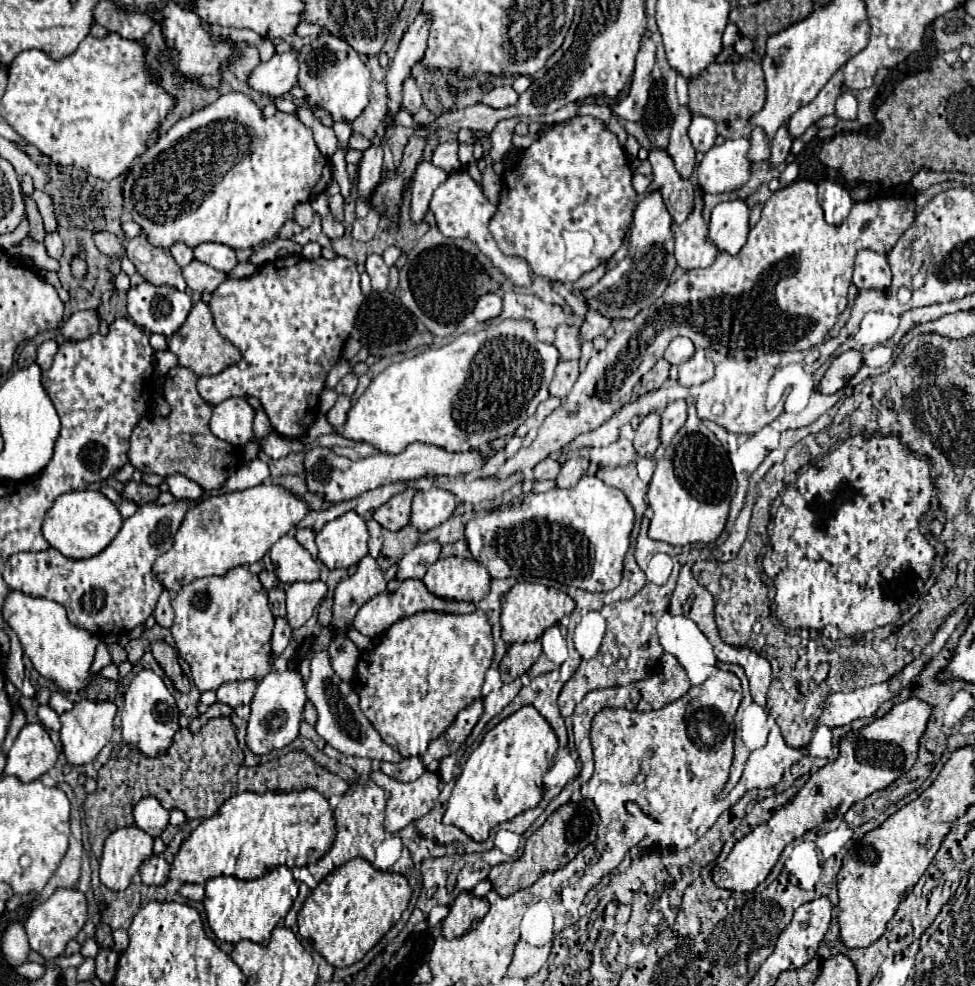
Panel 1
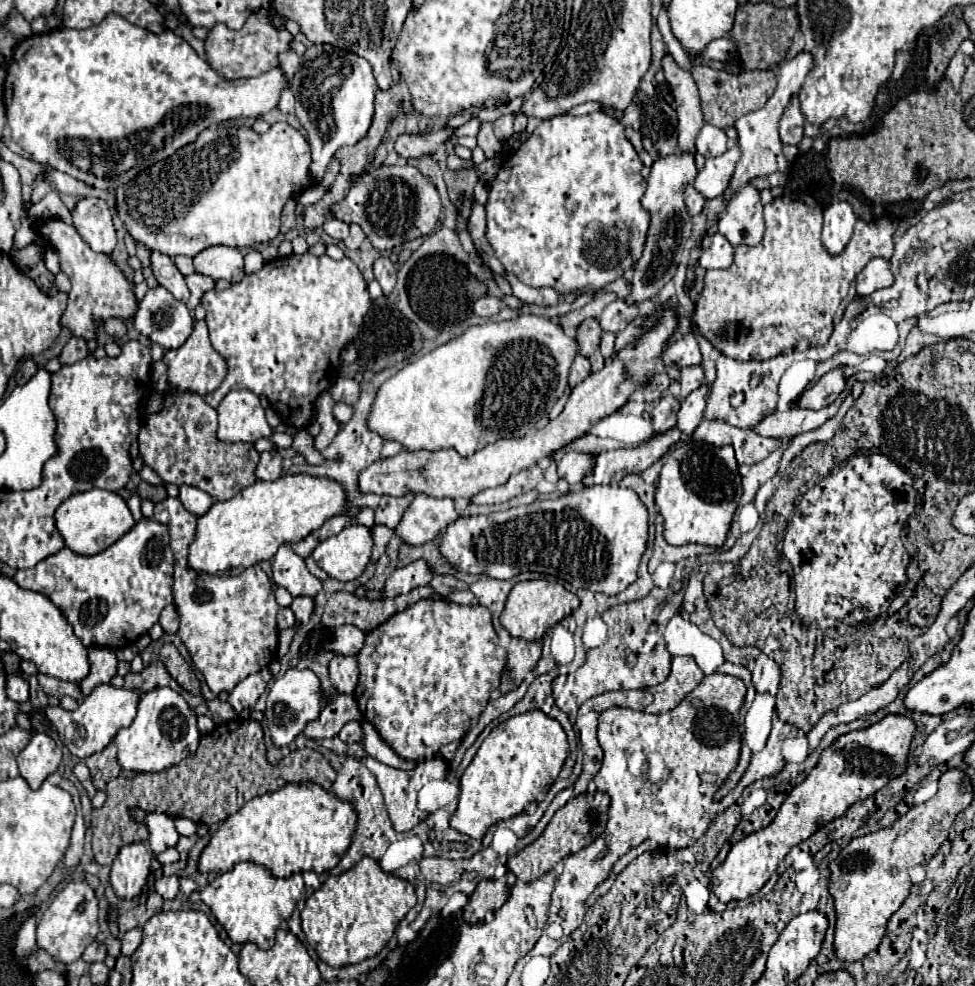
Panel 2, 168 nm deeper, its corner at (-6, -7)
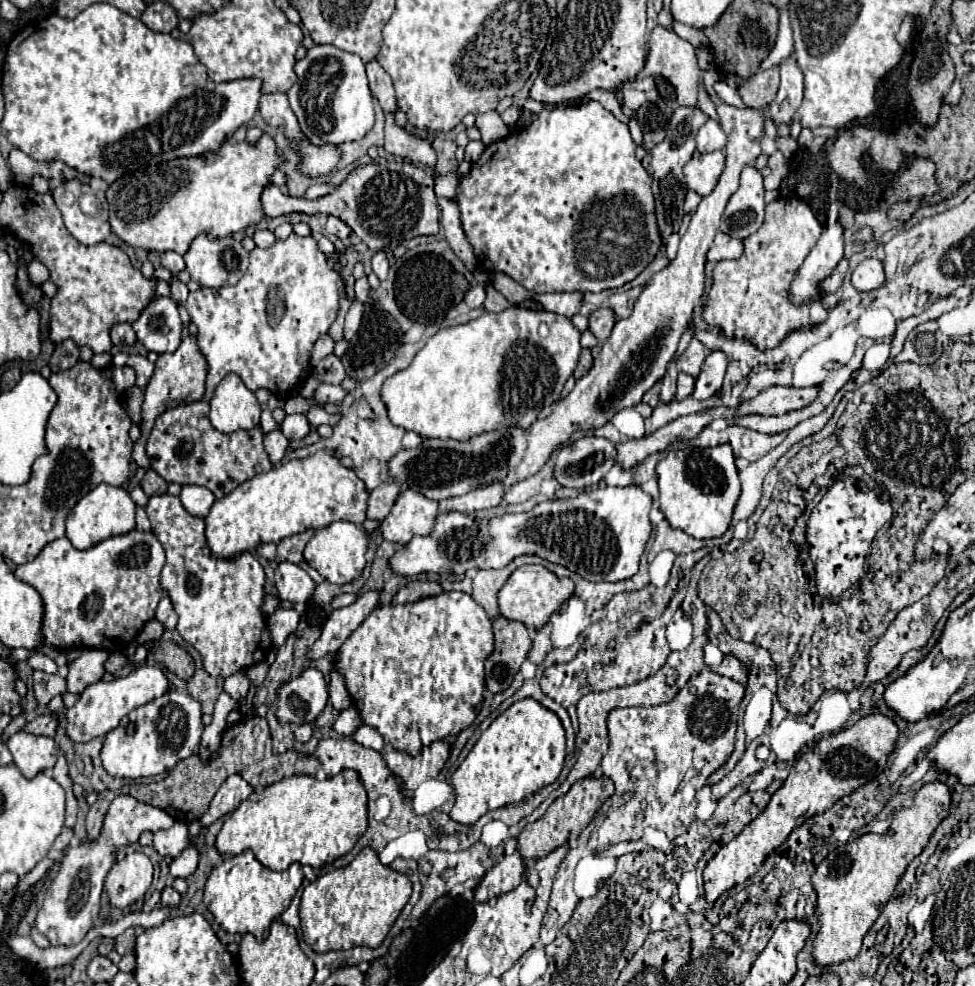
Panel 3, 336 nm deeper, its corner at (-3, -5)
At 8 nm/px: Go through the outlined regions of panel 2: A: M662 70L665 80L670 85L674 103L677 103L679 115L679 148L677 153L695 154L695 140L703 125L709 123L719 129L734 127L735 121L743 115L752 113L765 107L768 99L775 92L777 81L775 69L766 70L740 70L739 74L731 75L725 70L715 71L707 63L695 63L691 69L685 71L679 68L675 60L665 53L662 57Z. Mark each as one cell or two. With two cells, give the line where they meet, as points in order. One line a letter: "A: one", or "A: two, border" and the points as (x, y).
A: two, border (690, 70), (689, 72), (698, 91), (702, 116), (706, 121)

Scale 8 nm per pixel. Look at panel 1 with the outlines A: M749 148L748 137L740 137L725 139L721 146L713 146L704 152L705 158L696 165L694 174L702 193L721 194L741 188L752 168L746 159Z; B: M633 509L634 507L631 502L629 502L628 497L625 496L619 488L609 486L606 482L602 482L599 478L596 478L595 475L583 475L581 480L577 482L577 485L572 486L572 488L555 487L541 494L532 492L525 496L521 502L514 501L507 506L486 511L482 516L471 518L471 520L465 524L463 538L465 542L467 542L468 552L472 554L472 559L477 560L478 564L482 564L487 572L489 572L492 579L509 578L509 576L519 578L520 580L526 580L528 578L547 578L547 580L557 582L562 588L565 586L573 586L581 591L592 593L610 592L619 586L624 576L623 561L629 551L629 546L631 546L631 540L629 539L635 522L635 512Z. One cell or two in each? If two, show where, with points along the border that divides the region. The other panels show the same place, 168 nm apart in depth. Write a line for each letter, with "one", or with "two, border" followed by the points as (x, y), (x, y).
A: one
B: one

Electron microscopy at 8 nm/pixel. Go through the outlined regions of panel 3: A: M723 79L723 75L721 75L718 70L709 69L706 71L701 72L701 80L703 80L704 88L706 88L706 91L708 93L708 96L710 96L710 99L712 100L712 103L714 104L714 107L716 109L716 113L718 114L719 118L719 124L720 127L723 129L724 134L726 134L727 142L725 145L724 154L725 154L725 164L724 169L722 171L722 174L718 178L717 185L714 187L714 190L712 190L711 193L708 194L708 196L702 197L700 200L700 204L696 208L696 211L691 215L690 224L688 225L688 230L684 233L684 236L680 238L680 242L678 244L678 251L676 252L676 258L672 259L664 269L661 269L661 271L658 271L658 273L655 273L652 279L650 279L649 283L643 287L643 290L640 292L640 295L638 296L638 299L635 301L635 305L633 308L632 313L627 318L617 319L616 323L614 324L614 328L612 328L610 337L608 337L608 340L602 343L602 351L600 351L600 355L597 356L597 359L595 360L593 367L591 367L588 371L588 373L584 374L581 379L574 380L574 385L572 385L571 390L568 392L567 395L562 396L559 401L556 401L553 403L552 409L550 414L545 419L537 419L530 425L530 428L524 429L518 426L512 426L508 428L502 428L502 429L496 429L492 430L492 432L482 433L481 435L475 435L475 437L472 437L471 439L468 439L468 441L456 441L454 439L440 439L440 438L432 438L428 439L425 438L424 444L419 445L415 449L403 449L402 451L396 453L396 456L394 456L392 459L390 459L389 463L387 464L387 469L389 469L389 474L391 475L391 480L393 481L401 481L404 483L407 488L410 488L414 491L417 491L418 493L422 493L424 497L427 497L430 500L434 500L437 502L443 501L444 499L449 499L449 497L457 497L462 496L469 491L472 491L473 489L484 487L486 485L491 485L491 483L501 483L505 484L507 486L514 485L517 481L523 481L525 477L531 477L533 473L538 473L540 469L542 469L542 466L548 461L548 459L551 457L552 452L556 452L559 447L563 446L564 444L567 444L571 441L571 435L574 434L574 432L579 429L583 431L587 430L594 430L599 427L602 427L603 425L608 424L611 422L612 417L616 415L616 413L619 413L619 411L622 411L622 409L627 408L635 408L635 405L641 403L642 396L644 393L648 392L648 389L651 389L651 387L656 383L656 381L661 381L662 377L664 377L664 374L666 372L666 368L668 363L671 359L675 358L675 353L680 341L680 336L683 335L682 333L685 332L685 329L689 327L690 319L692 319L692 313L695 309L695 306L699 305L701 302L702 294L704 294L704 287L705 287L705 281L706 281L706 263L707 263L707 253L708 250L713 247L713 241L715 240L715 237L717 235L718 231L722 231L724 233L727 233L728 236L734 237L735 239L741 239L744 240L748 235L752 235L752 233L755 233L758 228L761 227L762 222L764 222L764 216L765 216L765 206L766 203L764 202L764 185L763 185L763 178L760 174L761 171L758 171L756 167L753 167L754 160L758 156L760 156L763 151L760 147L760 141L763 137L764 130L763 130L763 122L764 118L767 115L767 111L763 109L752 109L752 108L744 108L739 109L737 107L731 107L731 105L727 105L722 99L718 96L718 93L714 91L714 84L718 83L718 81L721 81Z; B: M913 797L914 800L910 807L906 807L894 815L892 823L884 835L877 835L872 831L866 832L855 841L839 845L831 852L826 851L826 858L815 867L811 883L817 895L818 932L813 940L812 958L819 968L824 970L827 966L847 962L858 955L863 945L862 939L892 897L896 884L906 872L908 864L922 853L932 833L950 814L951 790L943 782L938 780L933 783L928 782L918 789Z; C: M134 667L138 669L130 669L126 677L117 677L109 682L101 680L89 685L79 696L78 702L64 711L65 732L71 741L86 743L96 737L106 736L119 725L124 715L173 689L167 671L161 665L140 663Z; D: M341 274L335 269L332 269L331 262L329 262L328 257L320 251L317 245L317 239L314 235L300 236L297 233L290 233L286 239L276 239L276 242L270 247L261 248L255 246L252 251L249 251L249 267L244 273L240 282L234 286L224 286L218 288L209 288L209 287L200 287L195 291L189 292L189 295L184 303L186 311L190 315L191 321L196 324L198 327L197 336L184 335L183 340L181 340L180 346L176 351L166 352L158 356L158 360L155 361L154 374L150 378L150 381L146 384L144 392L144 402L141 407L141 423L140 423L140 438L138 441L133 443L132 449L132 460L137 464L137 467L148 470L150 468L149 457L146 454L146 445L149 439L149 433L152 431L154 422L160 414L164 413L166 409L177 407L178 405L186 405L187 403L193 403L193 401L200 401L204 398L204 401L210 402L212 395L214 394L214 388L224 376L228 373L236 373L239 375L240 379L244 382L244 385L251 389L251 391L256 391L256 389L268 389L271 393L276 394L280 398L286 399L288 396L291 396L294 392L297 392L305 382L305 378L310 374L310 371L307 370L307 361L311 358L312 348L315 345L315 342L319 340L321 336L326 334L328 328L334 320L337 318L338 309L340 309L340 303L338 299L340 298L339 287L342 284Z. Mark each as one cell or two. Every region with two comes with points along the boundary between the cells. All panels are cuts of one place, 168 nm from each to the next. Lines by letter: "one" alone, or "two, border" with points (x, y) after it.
A: two, border (752, 164), (746, 164), (741, 169), (737, 189), (729, 197), (720, 218), (719, 230)
B: one
C: one
D: two, border (197, 336), (196, 344), (207, 364), (203, 397)

